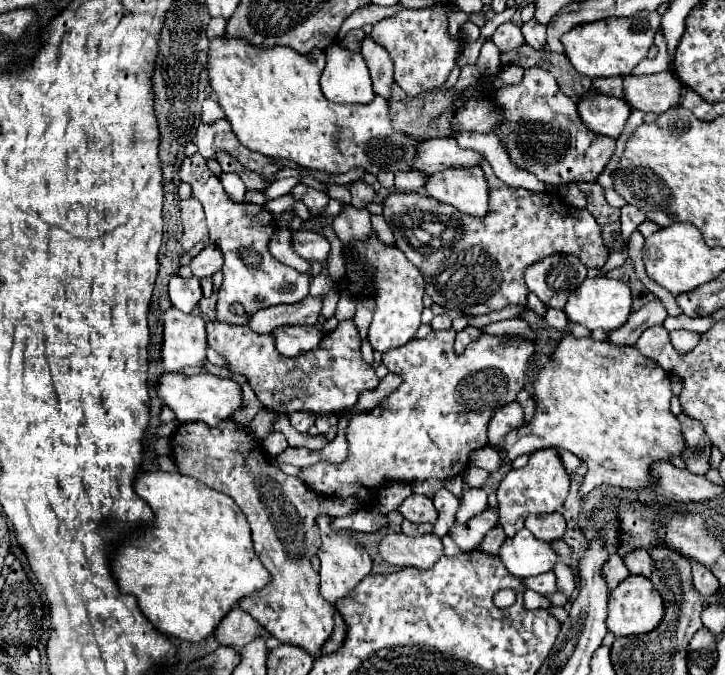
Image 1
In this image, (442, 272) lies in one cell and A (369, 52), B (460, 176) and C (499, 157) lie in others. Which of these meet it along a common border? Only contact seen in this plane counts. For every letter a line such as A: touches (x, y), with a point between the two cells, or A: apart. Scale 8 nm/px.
A: apart
B: touches (461, 211)
C: touches (510, 185)

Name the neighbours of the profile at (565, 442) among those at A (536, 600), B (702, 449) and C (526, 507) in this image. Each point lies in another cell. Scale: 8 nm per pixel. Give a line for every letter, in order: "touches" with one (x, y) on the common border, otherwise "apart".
A: apart
B: touches (681, 436)
C: touches (545, 447)

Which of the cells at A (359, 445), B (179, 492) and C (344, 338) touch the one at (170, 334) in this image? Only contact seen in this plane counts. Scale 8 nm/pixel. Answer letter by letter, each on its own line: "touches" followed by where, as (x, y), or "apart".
A: apart
B: apart
C: touches (205, 332)

